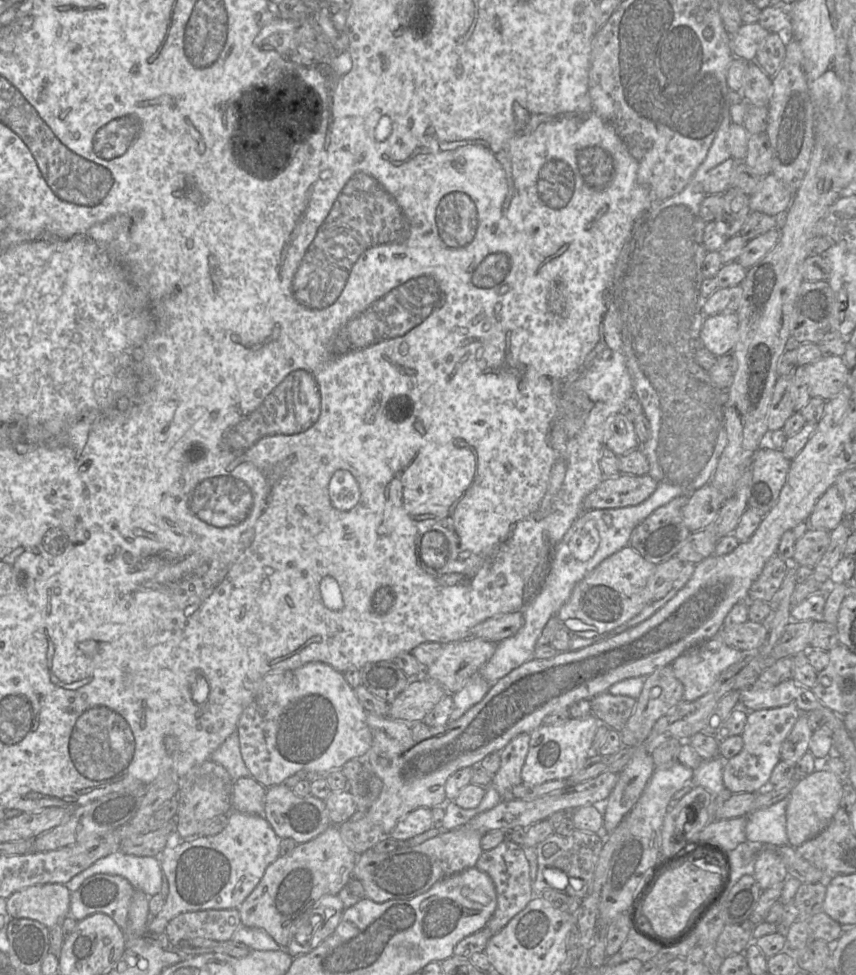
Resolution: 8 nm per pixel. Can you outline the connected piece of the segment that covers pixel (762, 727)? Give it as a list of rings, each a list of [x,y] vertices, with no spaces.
[[[794,706],[750,711],[741,734],[742,750],[733,758],[724,761],[723,784],[729,794],[753,793],[768,788],[775,766],[781,761],[781,746],[800,717]]]

